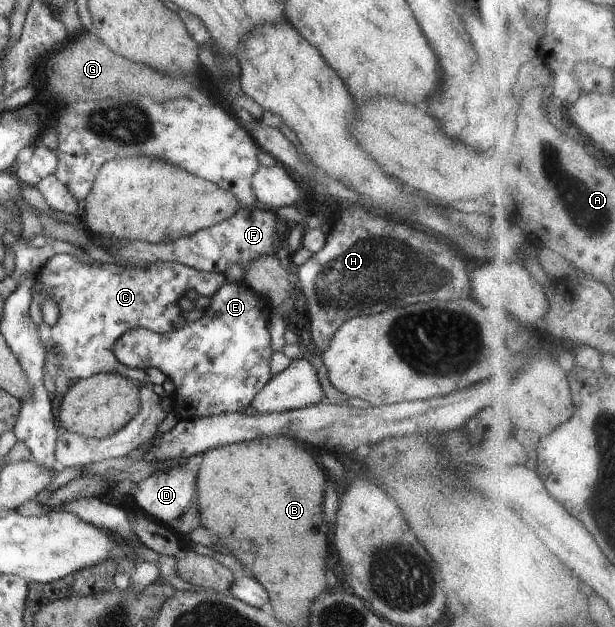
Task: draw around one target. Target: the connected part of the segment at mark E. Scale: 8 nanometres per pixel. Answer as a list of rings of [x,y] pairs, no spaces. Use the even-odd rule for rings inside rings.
[[[226,283],[210,295],[212,300],[204,316],[178,331],[158,334],[136,328],[126,331],[114,343],[114,355],[120,363],[136,369],[155,367],[175,385],[169,408],[178,421],[250,411],[254,397],[272,379],[268,321],[272,310],[262,297],[243,283]]]

